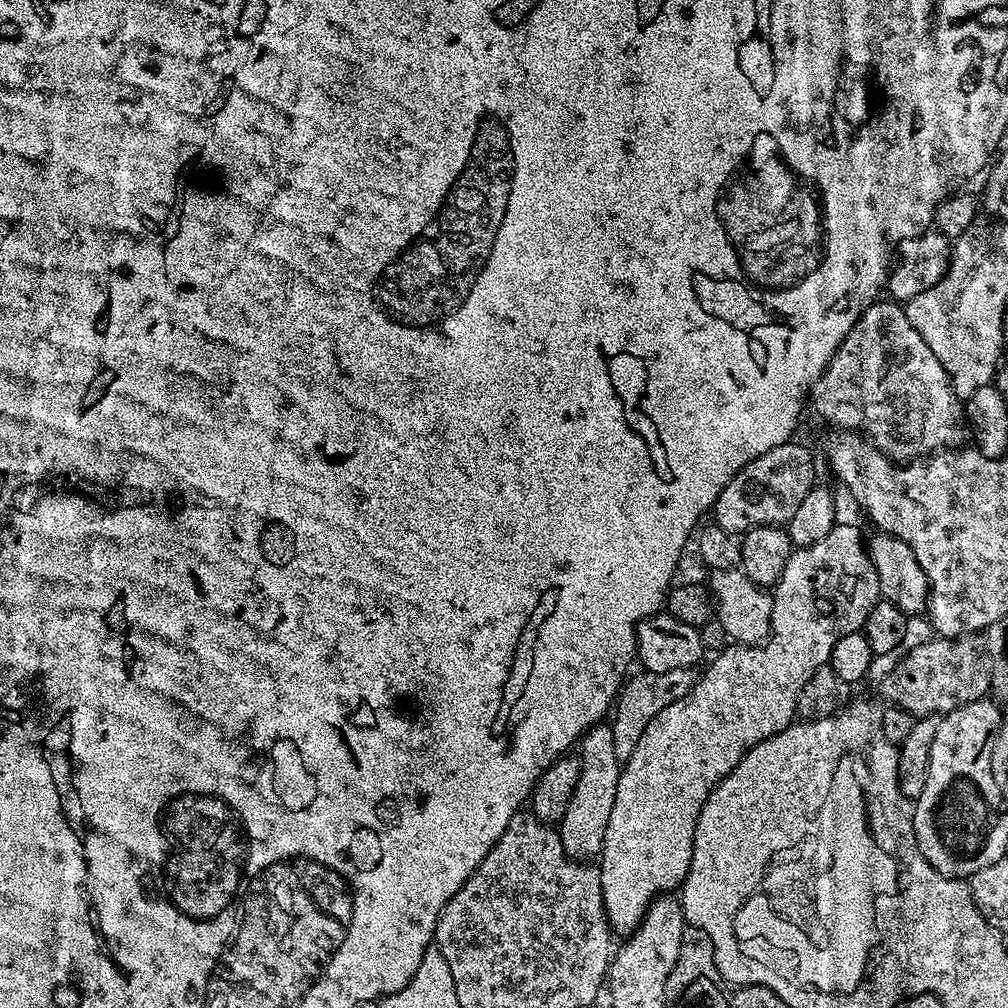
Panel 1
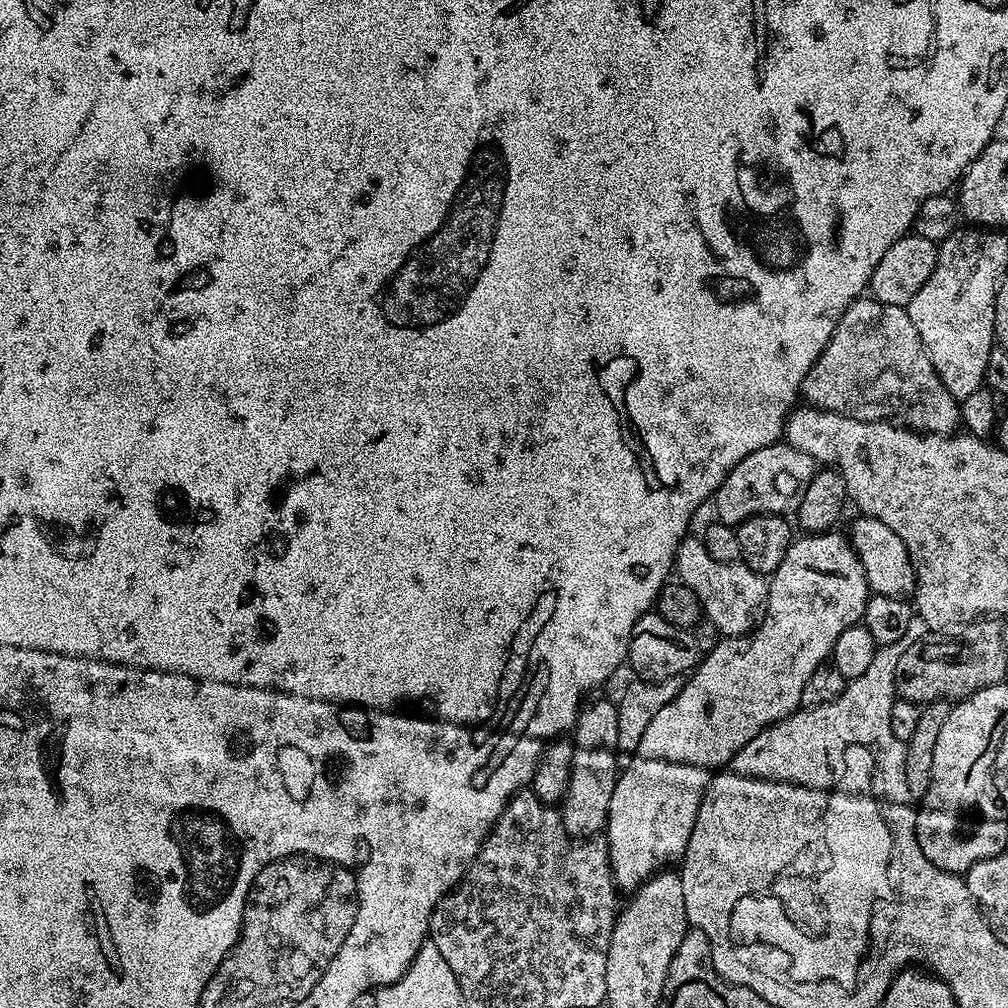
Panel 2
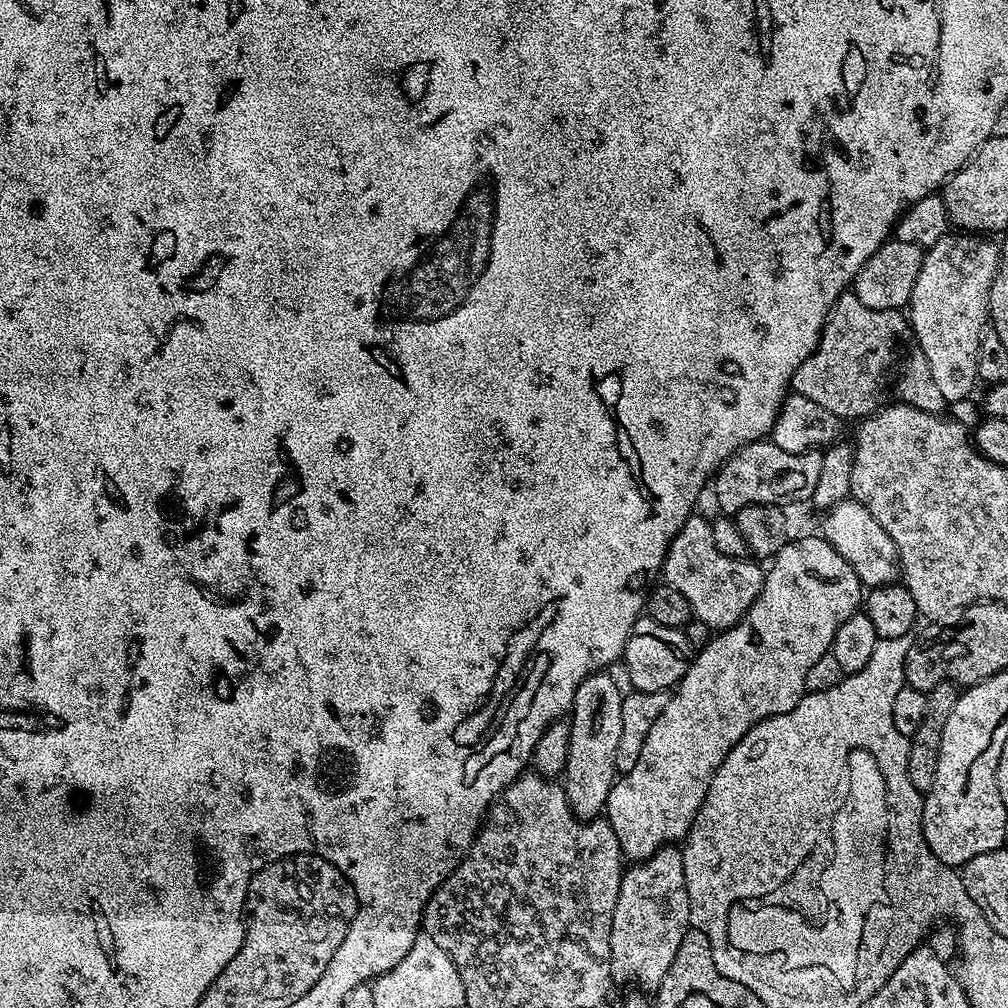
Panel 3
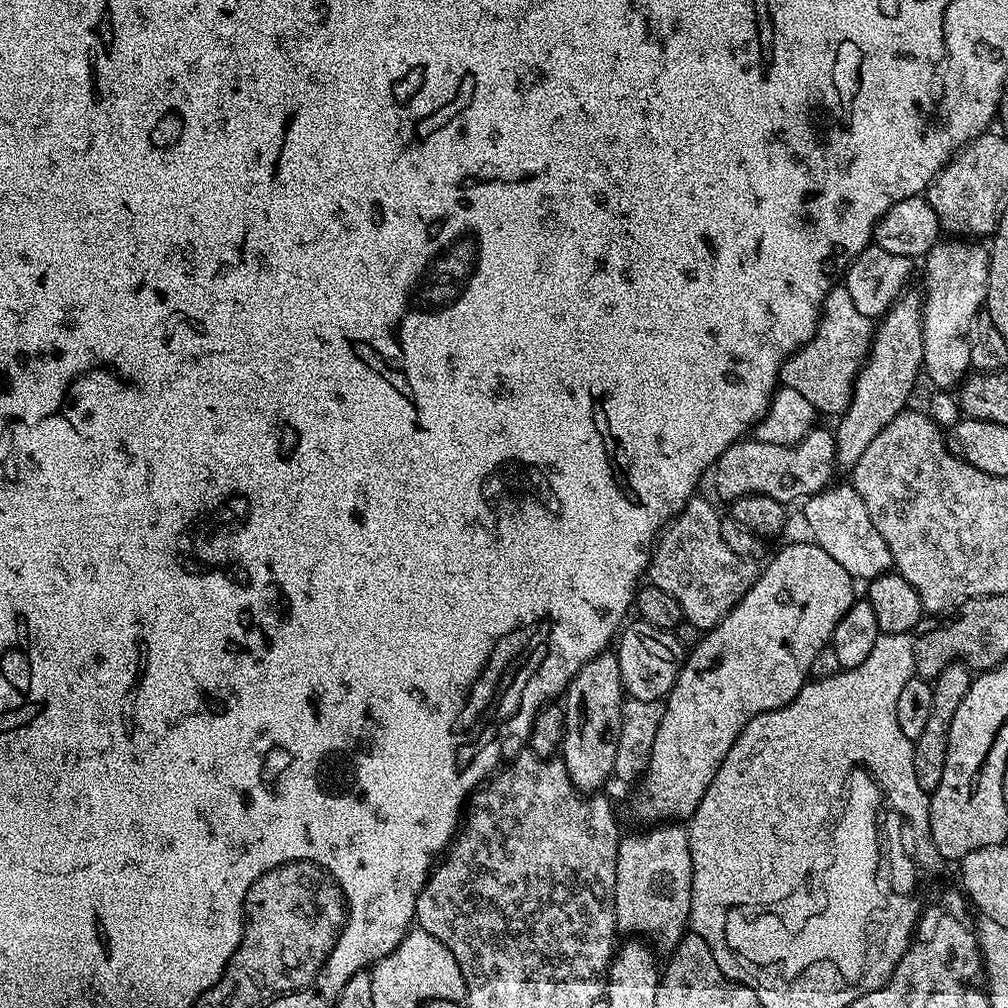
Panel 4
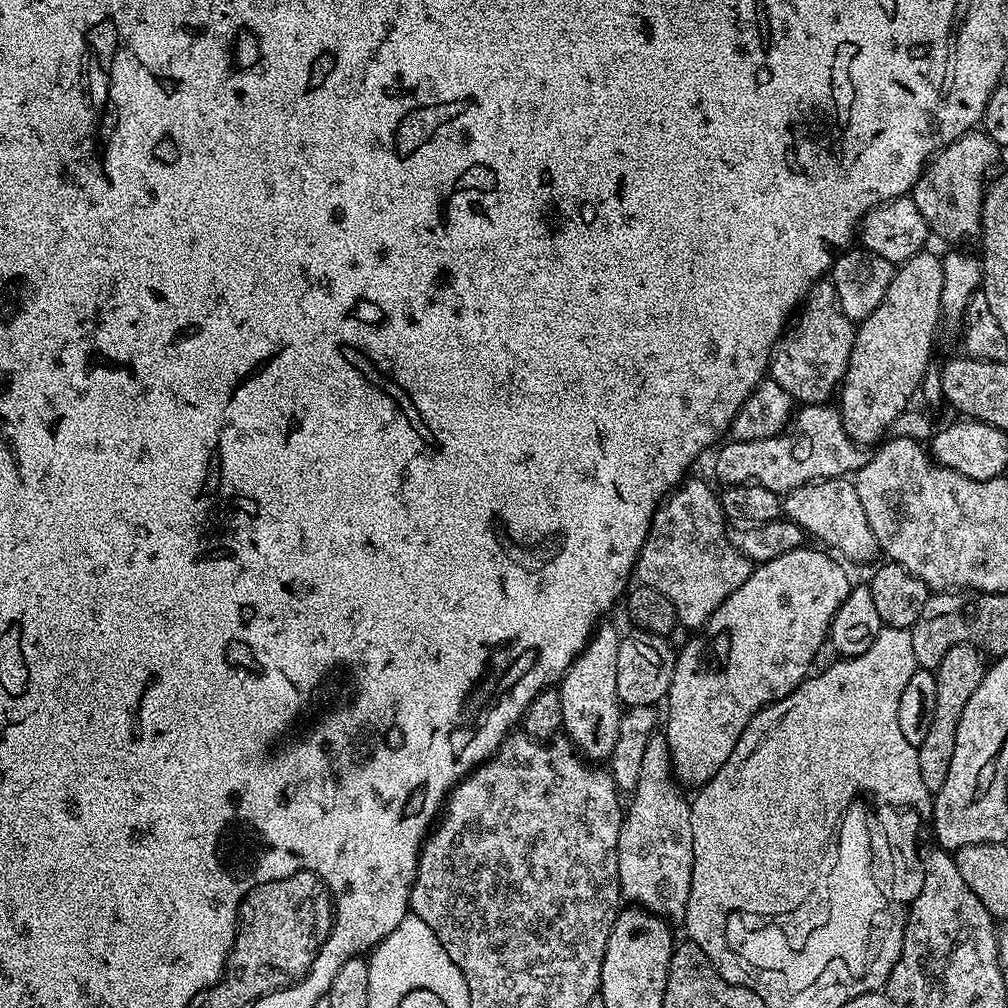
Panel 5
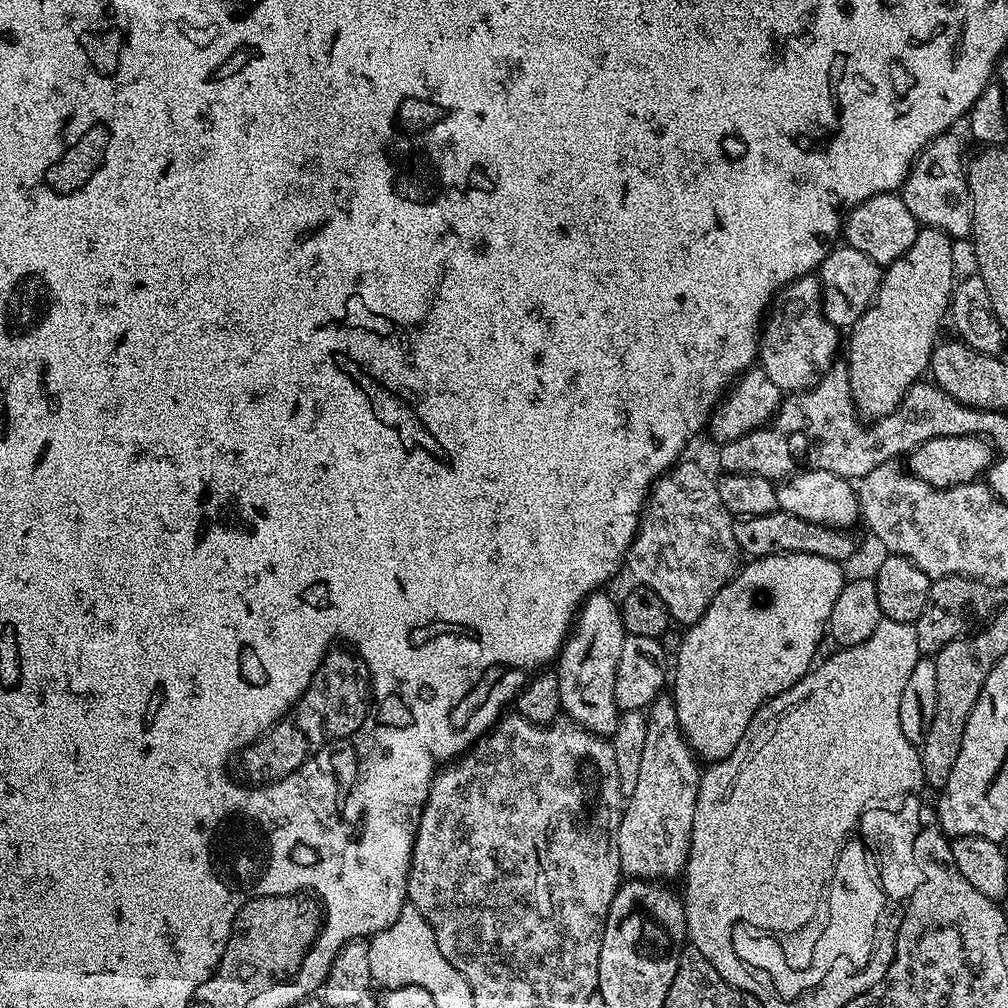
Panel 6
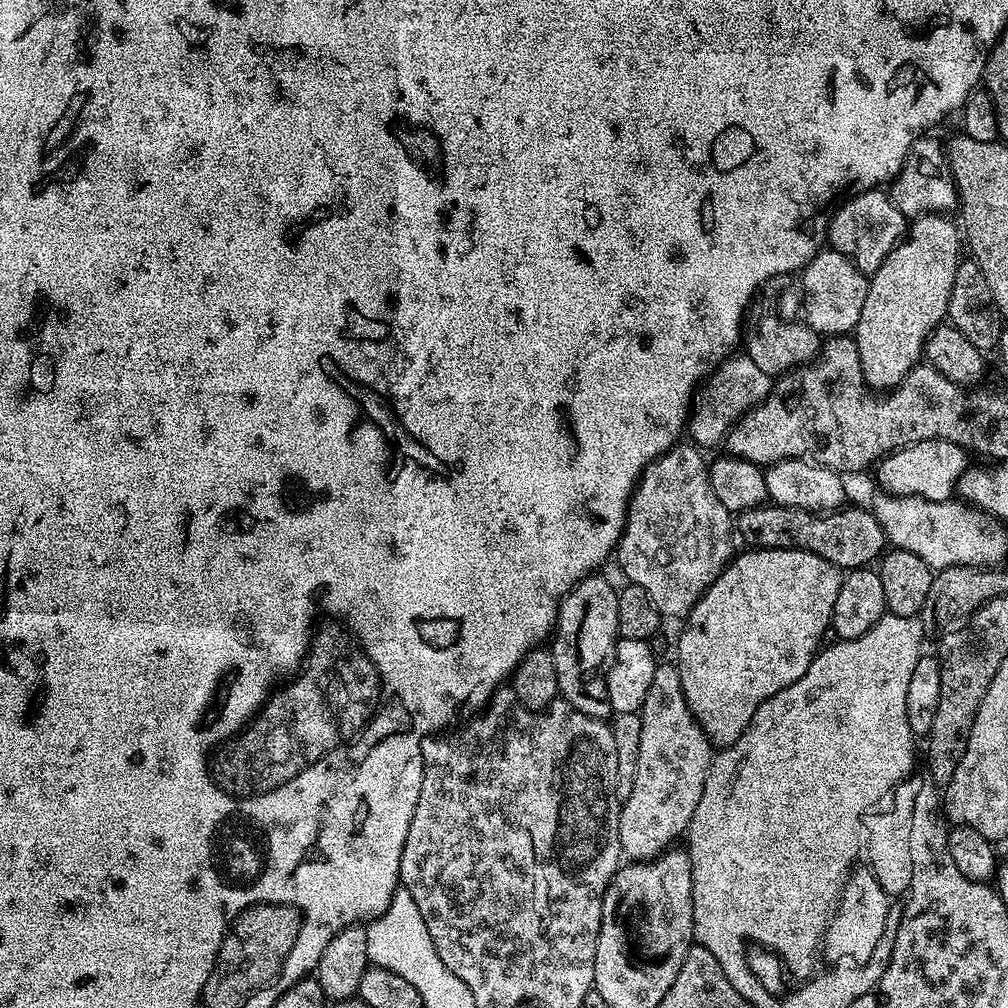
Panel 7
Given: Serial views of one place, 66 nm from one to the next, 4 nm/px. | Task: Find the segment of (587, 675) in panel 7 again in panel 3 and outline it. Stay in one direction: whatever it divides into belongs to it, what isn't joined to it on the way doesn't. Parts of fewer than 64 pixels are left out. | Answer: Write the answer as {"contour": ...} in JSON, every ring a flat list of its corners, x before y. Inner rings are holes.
{"contour":[[607,671,595,672,587,676,581,684,576,685,574,702,570,709,570,754,566,758,566,766,562,773,562,787,572,813,580,820,595,820,607,809,608,795,616,784,616,755,618,754,618,738,622,738,622,702,625,693,620,692,616,680]]}

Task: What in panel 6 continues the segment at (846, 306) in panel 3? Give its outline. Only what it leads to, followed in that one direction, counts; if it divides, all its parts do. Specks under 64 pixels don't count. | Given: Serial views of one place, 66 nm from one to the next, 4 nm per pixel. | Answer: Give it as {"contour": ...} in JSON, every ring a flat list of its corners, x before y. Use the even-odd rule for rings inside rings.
{"contour":[[809,274,798,278,775,297,774,304,775,307,767,313,762,324,758,367,764,371,766,378,770,378,770,382,774,382,774,386,780,388,781,393,805,392,820,381,821,374,827,372,837,359,836,351,842,348,841,329,832,325,824,316,819,275]]}

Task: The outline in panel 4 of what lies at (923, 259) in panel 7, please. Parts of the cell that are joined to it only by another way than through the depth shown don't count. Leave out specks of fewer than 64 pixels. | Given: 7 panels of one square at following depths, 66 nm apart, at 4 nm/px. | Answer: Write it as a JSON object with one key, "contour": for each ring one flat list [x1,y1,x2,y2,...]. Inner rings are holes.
{"contour":[[912,290,905,291,900,299,892,303,891,308,879,317,872,334,872,351,869,352,867,360,860,365,860,373,852,387,852,401,850,406,835,421,834,435,836,438,836,468,839,471,851,473,856,465,860,463,866,446,874,442,878,430,886,427,893,418,909,407,908,399,916,388,916,379,921,379,924,367,924,343,922,342,922,330,924,329,924,314,922,311,922,300]]}

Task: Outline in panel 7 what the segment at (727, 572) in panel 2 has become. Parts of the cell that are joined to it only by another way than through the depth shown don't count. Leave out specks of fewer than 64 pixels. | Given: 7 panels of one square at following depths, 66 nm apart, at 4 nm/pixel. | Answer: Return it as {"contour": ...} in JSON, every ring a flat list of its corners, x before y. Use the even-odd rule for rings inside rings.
{"contour":[[680,442,654,462,647,464,636,485,636,491,628,502,624,532,620,535,620,543,616,545,614,553,615,559,620,559,620,568,625,576,623,579,629,584,642,586,642,590,650,594,654,606,658,606,660,615,664,618,687,617,734,555,733,513,728,512,722,502,718,502,718,494,714,494,714,486,708,477,706,460,704,464,700,456,703,456,701,449,691,443]]}

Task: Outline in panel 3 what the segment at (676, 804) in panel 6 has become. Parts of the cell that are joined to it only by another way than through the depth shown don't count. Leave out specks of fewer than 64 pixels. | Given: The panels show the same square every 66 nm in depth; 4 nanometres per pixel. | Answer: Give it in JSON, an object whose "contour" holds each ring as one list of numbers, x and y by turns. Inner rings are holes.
{"contour":[[665,846,649,860,633,863,631,867,620,879,620,893,614,906,610,930,610,970,617,985,636,984,632,986,652,994,660,987,666,970,670,970,670,962,674,962,674,954,678,954,678,946,682,946,682,938,690,927,690,898,686,890,684,853,679,847]]}

